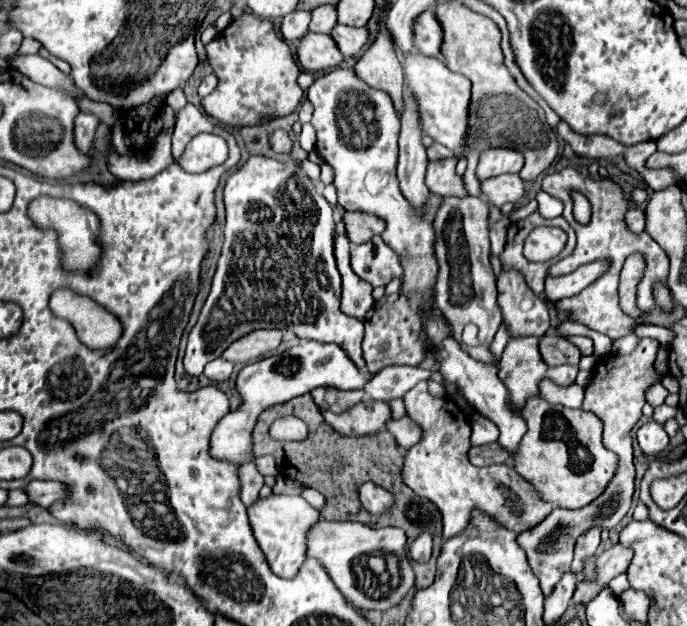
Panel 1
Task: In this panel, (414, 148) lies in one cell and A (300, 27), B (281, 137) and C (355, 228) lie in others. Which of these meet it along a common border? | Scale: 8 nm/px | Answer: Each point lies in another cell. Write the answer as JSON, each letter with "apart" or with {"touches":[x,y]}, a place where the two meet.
{"A":"apart","B":"apart","C":"apart"}

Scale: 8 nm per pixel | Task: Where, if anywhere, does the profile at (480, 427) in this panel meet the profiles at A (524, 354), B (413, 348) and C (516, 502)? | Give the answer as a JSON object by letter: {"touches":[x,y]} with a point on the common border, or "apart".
{"A":"apart","B":"apart","C":{"touches":[470,431]}}

